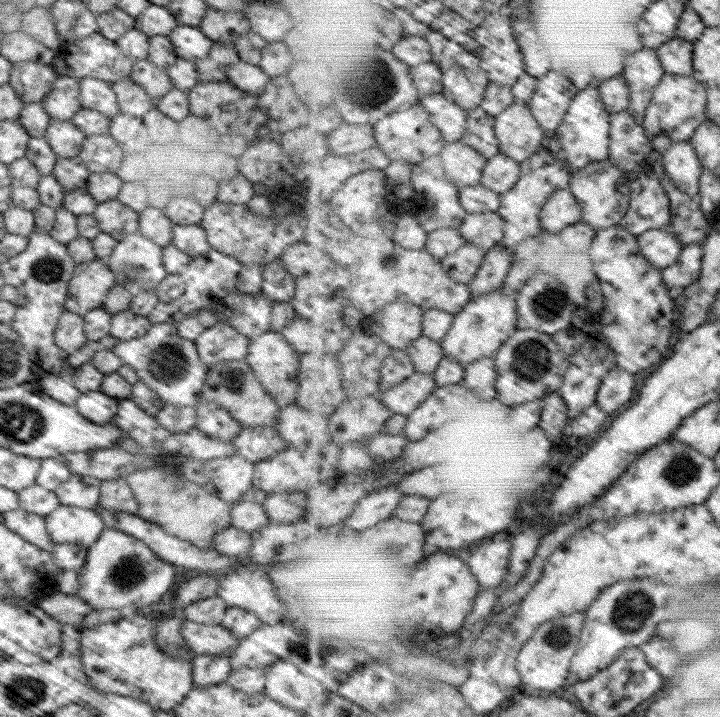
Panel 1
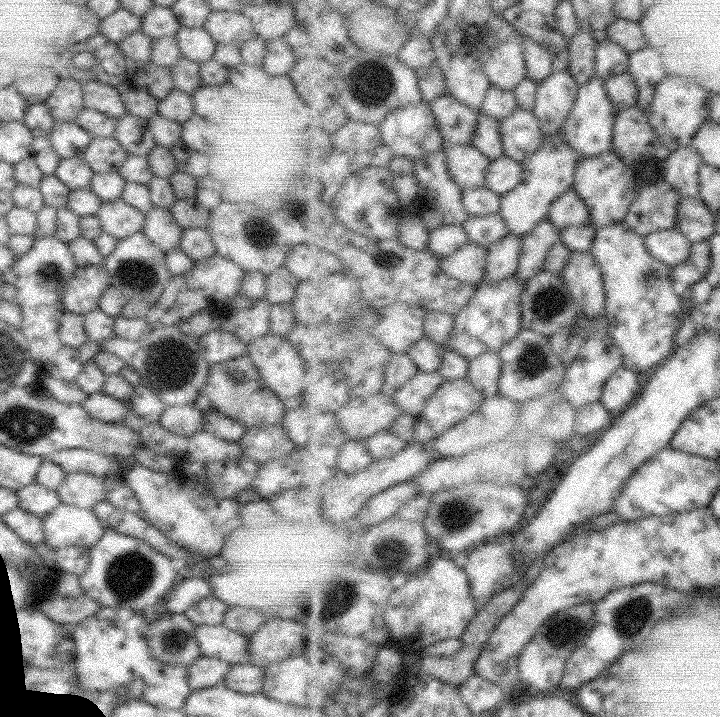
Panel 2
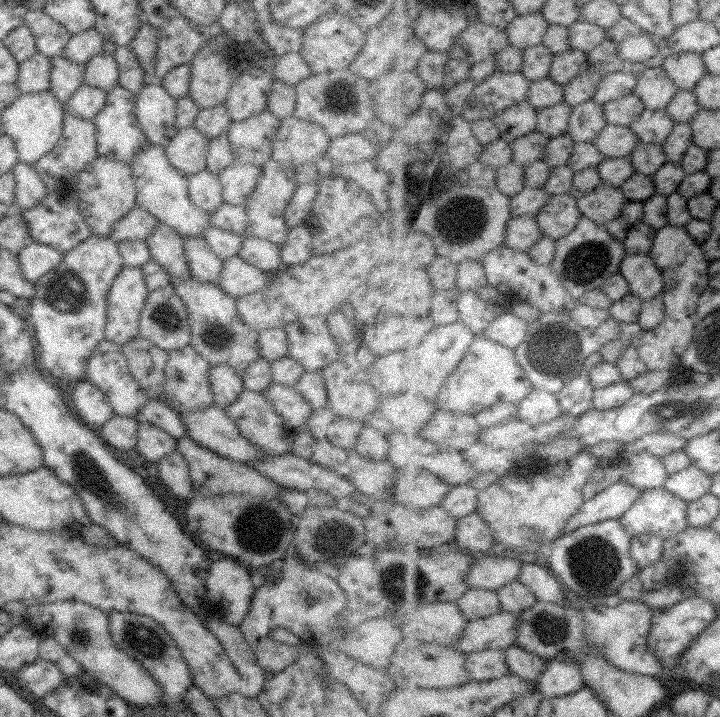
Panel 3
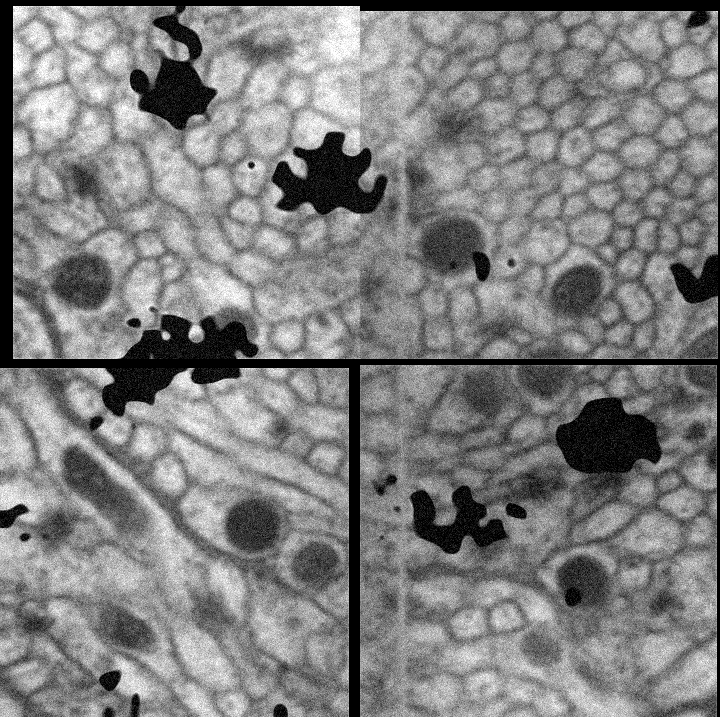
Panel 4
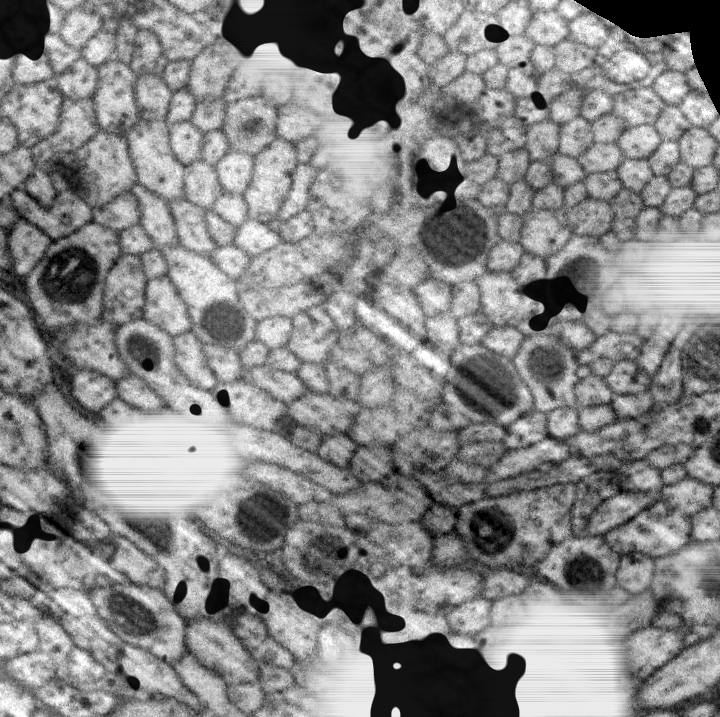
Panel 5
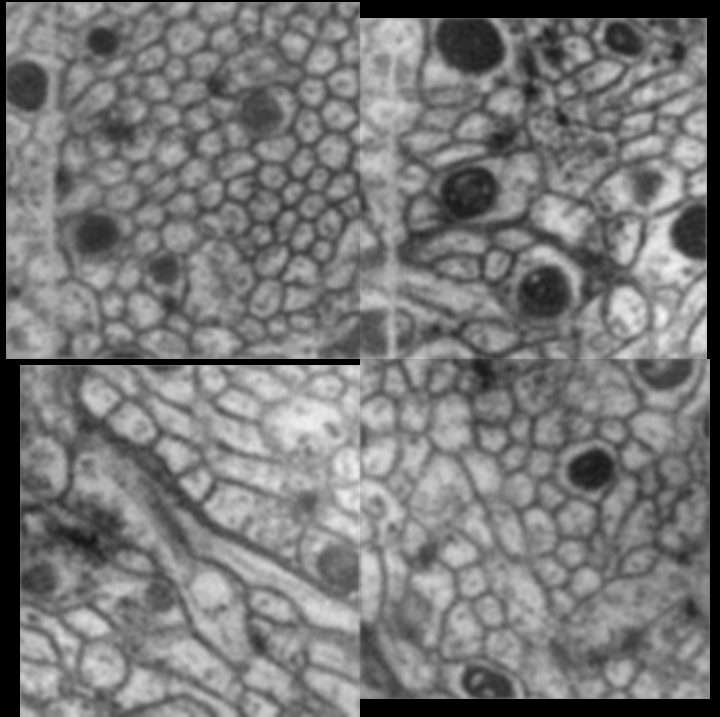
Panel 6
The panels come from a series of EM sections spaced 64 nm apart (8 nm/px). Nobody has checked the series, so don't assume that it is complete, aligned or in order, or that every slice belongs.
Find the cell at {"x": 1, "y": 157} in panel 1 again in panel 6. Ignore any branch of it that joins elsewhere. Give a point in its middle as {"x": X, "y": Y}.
{"x": 335, "y": 151}

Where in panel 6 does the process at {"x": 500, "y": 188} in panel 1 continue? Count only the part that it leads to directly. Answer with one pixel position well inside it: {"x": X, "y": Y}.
{"x": 542, "y": 534}

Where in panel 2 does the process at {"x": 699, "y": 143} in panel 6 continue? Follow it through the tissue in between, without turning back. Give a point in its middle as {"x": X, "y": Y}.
{"x": 32, "y": 499}

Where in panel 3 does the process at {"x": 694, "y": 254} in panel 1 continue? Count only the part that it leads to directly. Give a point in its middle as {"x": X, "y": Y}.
{"x": 6, "y": 275}

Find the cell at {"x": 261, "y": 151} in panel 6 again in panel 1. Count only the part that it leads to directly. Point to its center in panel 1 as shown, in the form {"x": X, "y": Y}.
{"x": 64, "y": 140}

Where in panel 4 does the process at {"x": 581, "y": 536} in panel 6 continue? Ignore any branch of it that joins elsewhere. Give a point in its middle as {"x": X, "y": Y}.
{"x": 251, "y": 174}

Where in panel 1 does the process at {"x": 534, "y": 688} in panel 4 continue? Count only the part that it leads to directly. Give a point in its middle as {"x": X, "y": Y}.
{"x": 206, "y": 671}

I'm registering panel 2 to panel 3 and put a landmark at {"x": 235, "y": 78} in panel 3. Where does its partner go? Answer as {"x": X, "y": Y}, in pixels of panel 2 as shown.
{"x": 479, "y": 64}

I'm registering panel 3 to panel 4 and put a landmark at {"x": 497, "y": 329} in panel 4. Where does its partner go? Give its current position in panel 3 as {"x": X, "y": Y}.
{"x": 505, "y": 305}

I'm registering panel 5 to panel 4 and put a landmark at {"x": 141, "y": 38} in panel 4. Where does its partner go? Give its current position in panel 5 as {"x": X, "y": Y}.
{"x": 128, "y": 33}

